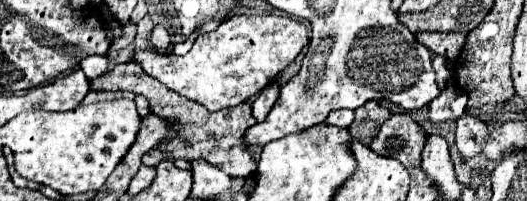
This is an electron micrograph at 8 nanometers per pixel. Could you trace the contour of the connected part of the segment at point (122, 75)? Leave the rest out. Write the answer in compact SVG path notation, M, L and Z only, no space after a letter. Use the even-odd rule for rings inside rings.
M133 60L125 62L125 64L117 64L107 74L91 80L89 86L91 86L91 90L129 90L129 92L135 92L135 94L143 94L149 100L153 114L157 114L165 120L179 122L177 124L179 126L177 138L159 146L159 150L169 154L167 160L177 160L177 158L197 160L197 158L203 158L207 162L213 162L215 166L219 166L221 170L225 170L233 178L235 176L247 178L257 170L253 154L247 150L247 146L243 146L243 134L255 124L255 118L251 114L251 106L247 102L243 106L209 112L205 106L199 106L197 102L175 94L173 90L163 86L159 80L145 74L141 70L141 66Z

